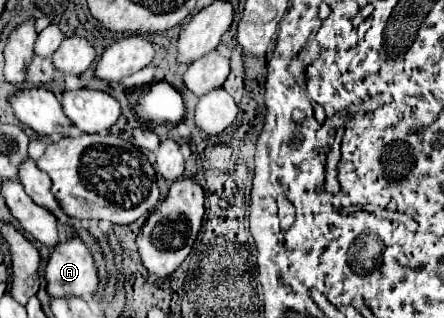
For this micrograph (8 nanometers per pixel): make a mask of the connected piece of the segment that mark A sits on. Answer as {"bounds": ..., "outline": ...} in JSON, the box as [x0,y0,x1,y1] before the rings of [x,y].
{"bounds":[45,238,99,298],"outline":[[[77,238],[71,240],[61,240],[55,250],[53,256],[45,268],[45,278],[47,278],[47,292],[51,298],[59,298],[59,296],[95,296],[99,290],[99,274],[93,262],[93,254],[91,250]]]}

